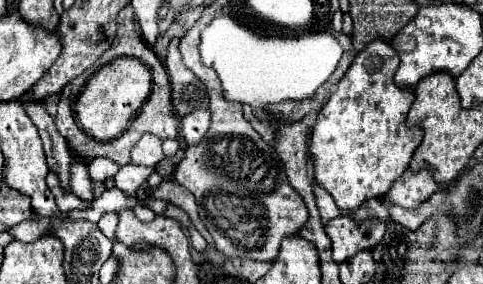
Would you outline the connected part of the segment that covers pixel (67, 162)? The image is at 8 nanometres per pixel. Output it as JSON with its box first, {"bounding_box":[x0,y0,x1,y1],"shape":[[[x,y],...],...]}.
{"bounding_box":[25,101,71,193],"shape":[[[25,101],[25,111],[31,117],[31,121],[37,125],[39,135],[43,139],[43,147],[45,147],[45,155],[47,155],[47,165],[49,171],[53,171],[59,177],[61,189],[65,193],[71,193],[69,187],[69,169],[71,169],[71,151],[67,149],[67,143],[63,141],[63,137],[59,137],[59,131],[55,127],[55,119],[45,111],[45,103],[43,101]]]}

